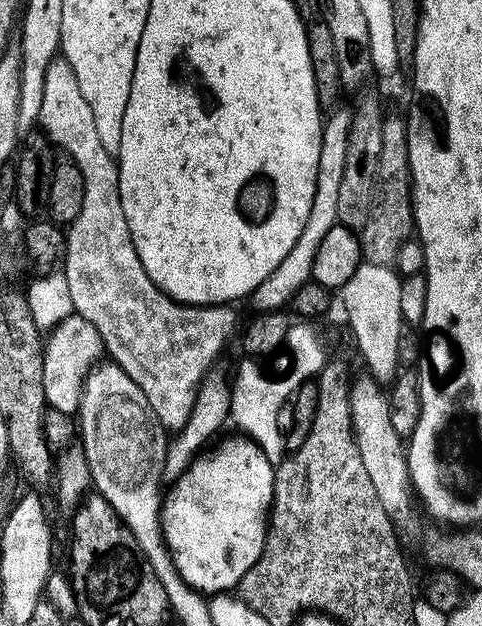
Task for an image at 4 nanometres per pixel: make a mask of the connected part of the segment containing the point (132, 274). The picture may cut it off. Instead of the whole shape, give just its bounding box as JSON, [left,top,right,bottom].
[37,57,233,431]

